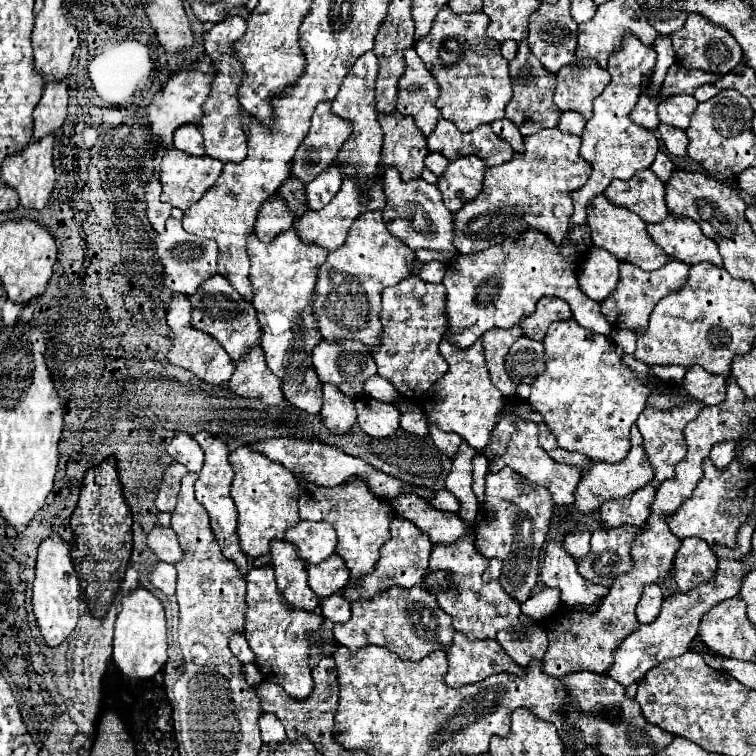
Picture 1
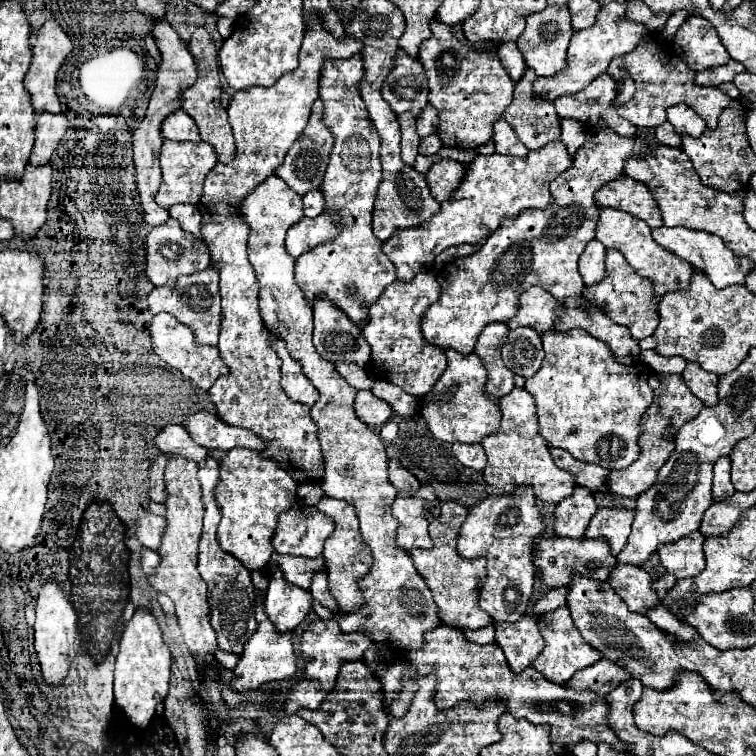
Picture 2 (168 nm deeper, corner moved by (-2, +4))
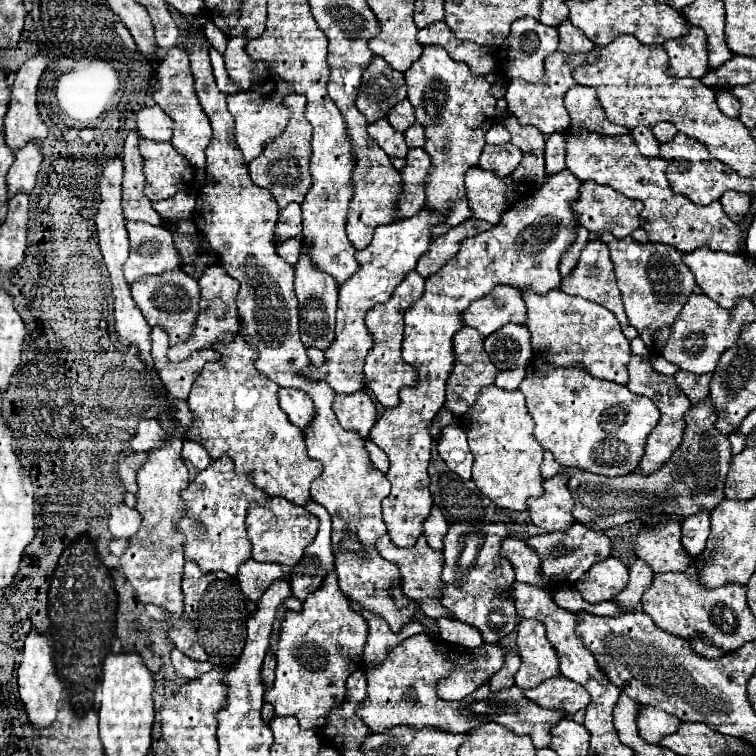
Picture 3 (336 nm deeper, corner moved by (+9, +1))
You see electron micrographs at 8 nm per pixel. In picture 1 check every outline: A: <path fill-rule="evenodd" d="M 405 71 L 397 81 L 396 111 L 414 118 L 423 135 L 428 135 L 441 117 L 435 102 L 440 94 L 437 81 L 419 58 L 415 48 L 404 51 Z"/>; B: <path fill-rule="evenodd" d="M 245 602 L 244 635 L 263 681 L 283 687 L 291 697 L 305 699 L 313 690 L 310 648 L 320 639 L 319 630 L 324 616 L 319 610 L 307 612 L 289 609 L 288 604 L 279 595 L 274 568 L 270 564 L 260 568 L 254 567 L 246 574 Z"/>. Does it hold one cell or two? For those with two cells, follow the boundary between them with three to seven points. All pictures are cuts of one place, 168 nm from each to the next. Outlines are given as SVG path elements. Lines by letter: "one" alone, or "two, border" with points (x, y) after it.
A: one
B: one

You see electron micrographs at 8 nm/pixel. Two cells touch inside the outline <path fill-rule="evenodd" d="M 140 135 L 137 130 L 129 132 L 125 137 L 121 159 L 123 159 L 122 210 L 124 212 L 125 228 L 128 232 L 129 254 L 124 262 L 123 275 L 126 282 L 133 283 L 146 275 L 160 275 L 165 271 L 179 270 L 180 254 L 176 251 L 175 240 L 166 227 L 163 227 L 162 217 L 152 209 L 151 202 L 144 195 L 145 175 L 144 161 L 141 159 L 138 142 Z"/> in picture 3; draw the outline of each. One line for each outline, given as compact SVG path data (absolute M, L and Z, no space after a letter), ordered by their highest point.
M137 130L129 132L121 152L121 159L123 159L122 210L125 219L129 221L161 225L162 217L152 209L151 202L144 195L144 161L141 159L138 148L140 139Z
M127 220L125 228L128 232L129 254L124 262L123 275L128 284L146 275L179 270L180 254L166 227Z

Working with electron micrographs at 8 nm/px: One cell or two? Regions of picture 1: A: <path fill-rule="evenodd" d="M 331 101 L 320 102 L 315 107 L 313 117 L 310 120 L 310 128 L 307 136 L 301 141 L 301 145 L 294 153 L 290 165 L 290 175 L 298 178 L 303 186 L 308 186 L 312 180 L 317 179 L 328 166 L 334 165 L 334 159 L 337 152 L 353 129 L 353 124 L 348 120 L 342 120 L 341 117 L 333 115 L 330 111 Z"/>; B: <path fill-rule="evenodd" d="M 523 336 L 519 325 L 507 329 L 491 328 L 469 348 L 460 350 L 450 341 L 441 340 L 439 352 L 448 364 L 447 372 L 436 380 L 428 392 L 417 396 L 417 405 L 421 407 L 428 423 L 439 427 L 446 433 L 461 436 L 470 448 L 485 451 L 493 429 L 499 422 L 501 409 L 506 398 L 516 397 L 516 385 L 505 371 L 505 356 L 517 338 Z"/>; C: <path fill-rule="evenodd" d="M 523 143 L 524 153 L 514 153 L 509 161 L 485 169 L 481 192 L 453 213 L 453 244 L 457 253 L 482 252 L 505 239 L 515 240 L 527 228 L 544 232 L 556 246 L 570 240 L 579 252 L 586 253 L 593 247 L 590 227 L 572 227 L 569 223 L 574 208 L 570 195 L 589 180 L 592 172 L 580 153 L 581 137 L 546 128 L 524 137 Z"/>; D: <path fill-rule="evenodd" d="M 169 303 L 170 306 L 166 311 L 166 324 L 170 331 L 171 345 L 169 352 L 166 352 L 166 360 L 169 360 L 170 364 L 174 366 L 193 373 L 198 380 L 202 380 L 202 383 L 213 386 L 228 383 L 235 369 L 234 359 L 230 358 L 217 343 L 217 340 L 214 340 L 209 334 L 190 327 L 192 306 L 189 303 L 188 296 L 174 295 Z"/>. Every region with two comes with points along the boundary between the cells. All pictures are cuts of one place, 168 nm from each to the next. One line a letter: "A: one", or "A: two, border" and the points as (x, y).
A: one
B: two, border (482, 339), (484, 364), (490, 381), (505, 398)
C: one
D: one

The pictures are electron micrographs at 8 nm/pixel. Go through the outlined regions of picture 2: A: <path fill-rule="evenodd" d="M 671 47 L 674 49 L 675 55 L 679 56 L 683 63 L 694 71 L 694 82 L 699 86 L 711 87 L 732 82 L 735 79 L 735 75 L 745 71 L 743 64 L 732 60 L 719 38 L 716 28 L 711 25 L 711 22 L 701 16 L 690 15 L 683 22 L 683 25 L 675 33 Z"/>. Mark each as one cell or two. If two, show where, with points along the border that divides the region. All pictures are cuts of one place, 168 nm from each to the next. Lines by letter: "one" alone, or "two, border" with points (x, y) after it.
A: two, border (731, 60), (715, 67), (694, 72)

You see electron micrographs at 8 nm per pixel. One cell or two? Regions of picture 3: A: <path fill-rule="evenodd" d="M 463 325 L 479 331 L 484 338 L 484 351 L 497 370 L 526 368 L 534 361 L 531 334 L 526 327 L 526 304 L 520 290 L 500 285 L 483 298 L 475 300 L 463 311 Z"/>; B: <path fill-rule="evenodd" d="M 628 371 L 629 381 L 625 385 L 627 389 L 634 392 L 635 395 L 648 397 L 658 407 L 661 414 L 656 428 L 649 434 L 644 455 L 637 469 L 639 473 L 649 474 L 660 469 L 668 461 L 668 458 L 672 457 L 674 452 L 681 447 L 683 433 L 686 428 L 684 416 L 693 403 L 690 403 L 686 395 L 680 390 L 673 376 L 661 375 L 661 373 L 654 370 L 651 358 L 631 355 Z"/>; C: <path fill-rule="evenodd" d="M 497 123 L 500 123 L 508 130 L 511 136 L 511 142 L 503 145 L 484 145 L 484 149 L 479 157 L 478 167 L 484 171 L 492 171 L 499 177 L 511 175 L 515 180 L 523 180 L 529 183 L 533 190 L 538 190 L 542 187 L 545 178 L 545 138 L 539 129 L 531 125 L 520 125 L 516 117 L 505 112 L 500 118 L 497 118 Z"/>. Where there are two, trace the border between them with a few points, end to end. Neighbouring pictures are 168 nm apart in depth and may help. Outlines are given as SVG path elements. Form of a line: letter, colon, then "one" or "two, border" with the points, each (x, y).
A: two, border (524, 324), (516, 322), (507, 323), (484, 338)
B: one
C: two, border (511, 143), (514, 143), (522, 153), (518, 164), (511, 174)

